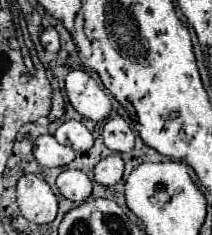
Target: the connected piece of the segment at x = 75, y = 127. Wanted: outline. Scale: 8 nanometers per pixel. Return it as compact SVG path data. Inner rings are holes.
M66 120L54 134L54 138L64 144L74 148L76 152L86 152L94 146L94 136L92 132L80 122L80 120Z

